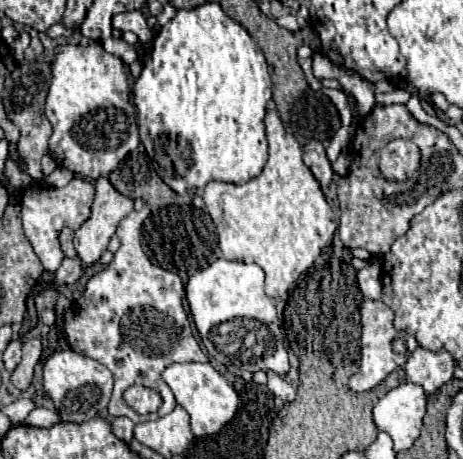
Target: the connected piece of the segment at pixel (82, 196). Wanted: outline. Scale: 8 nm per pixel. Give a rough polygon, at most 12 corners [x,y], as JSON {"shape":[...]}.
{"shape":[[94,183],[32,187],[22,197],[22,223],[44,269],[64,259],[62,227],[90,217]]}

